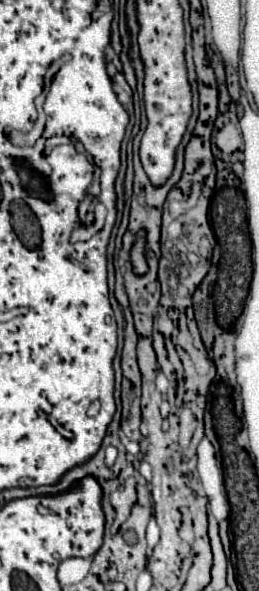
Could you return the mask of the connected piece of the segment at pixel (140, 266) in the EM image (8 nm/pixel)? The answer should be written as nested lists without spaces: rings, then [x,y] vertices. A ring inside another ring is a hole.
[[[140,234],[134,248],[132,248],[132,264],[134,264],[134,272],[136,274],[144,274],[146,272],[146,260],[144,260],[144,236]]]

